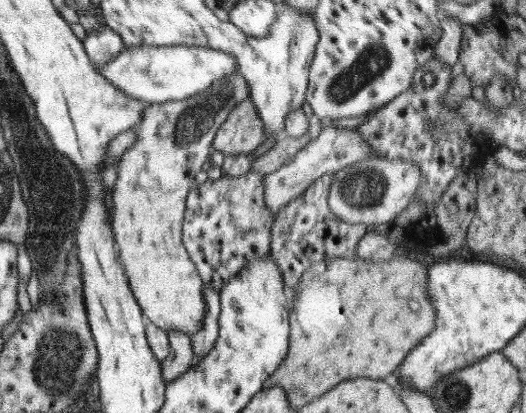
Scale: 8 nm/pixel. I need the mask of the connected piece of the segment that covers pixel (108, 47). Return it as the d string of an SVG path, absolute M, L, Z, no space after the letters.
M107 27L87 35L83 42L94 67L111 61L125 48L122 36Z

